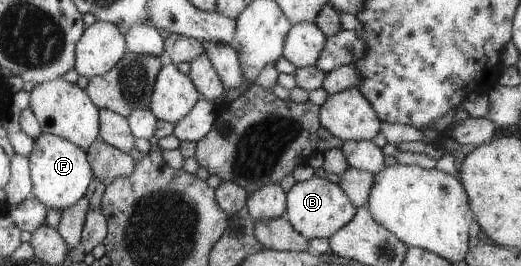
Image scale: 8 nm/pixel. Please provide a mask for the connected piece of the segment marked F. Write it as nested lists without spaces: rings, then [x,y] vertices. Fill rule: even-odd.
[[[42,133],[34,139],[34,146],[28,158],[33,188],[32,196],[49,209],[62,211],[64,208],[74,206],[82,196],[85,196],[94,177],[86,151],[69,140],[50,133]]]

